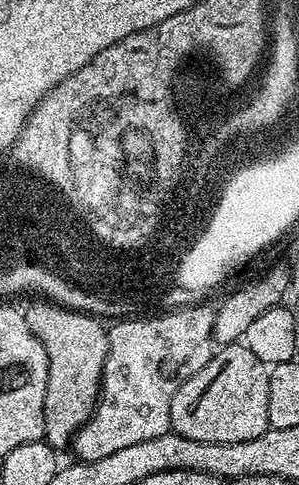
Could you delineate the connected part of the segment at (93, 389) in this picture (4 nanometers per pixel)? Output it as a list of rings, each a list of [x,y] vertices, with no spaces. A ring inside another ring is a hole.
[[[33,302],[25,308],[23,317],[27,328],[34,334],[35,339],[47,355],[47,385],[45,386],[45,410],[43,411],[43,434],[47,445],[56,450],[70,445],[83,424],[95,411],[95,401],[99,399],[99,386],[103,378],[103,367],[107,361],[108,329],[102,328],[100,321],[93,315],[63,308],[50,302]]]

